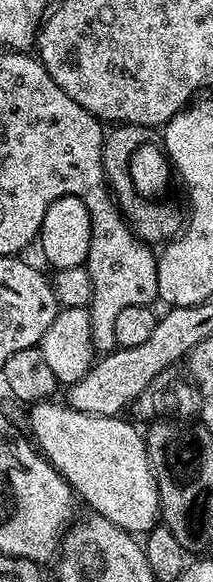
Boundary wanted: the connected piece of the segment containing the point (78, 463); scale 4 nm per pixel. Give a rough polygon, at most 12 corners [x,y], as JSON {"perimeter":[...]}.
{"perimeter":[[47,400],[29,433],[81,501],[142,536],[160,522],[139,427]]}

